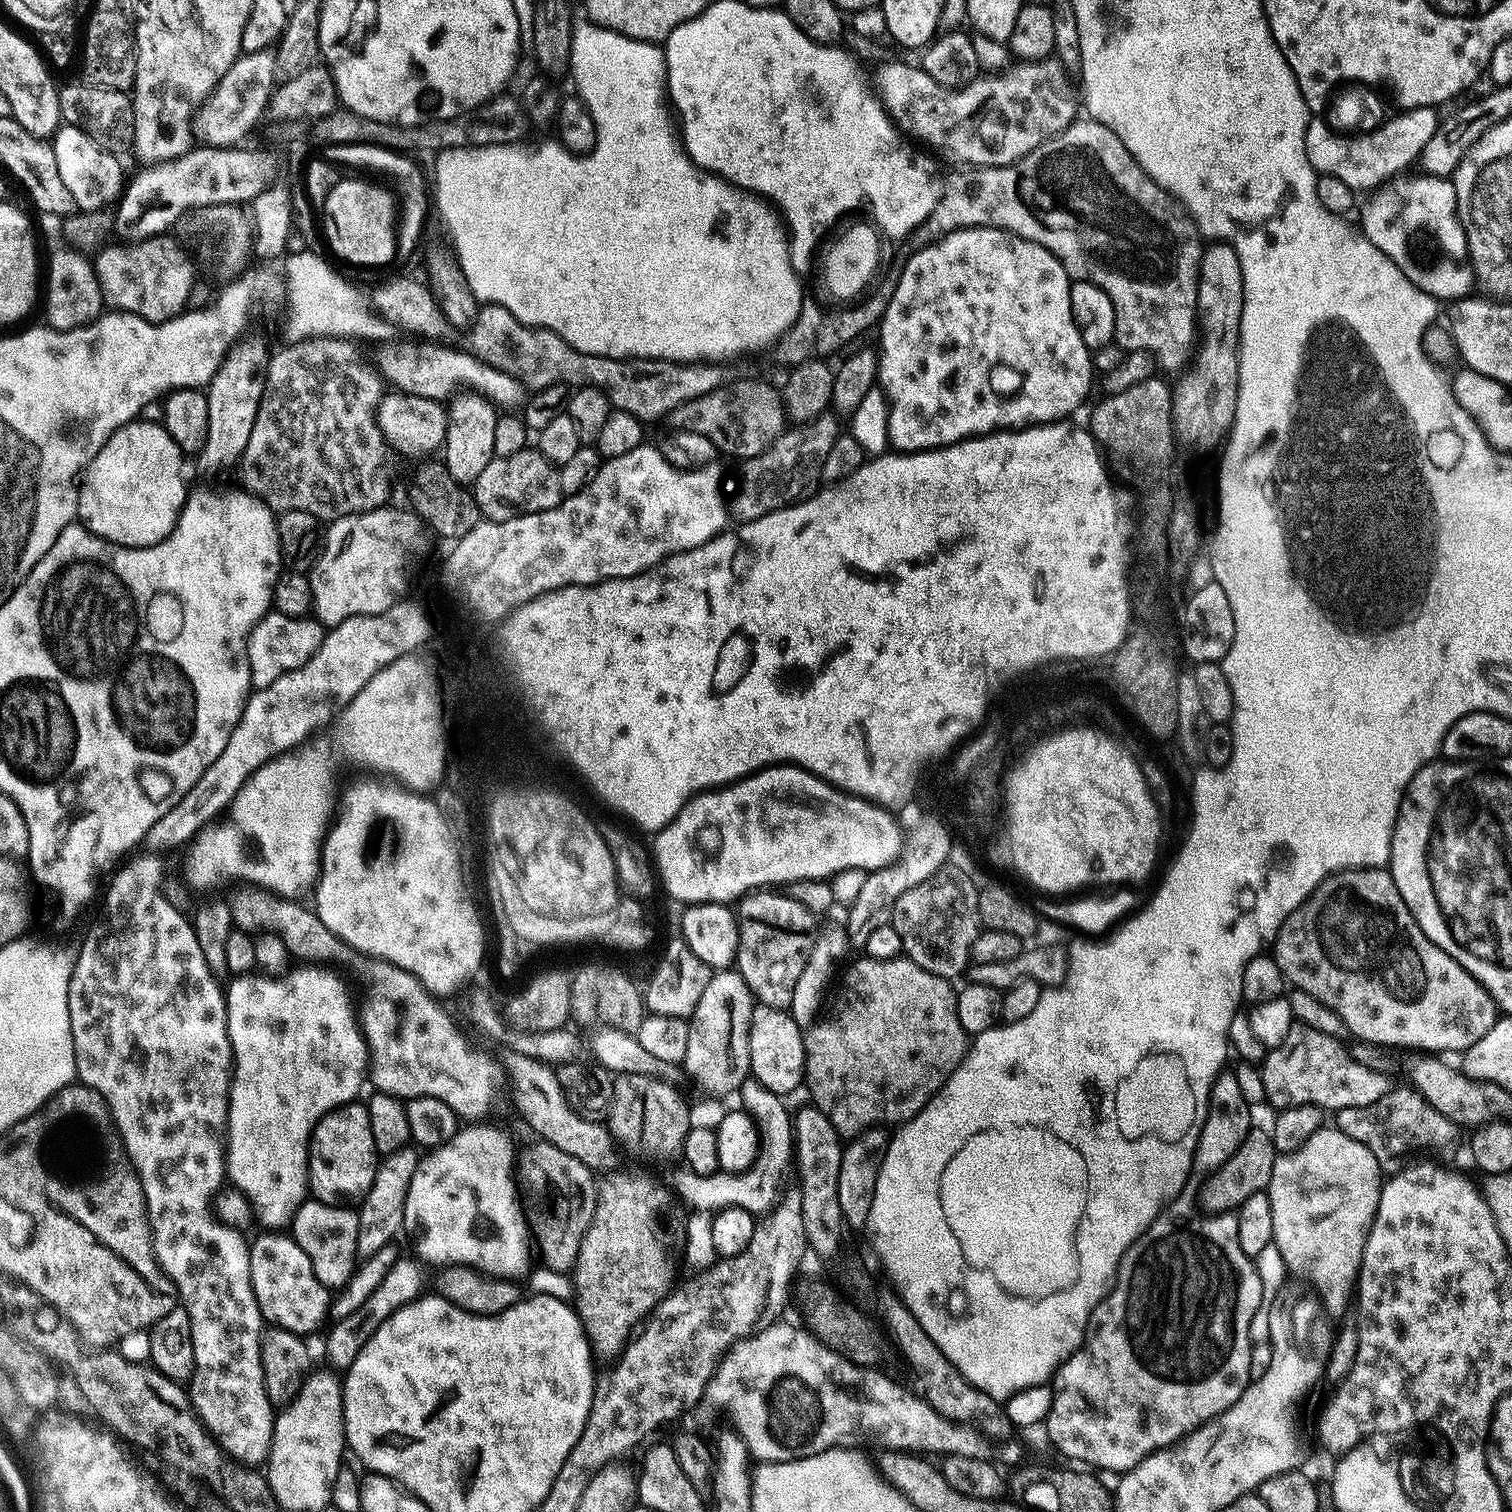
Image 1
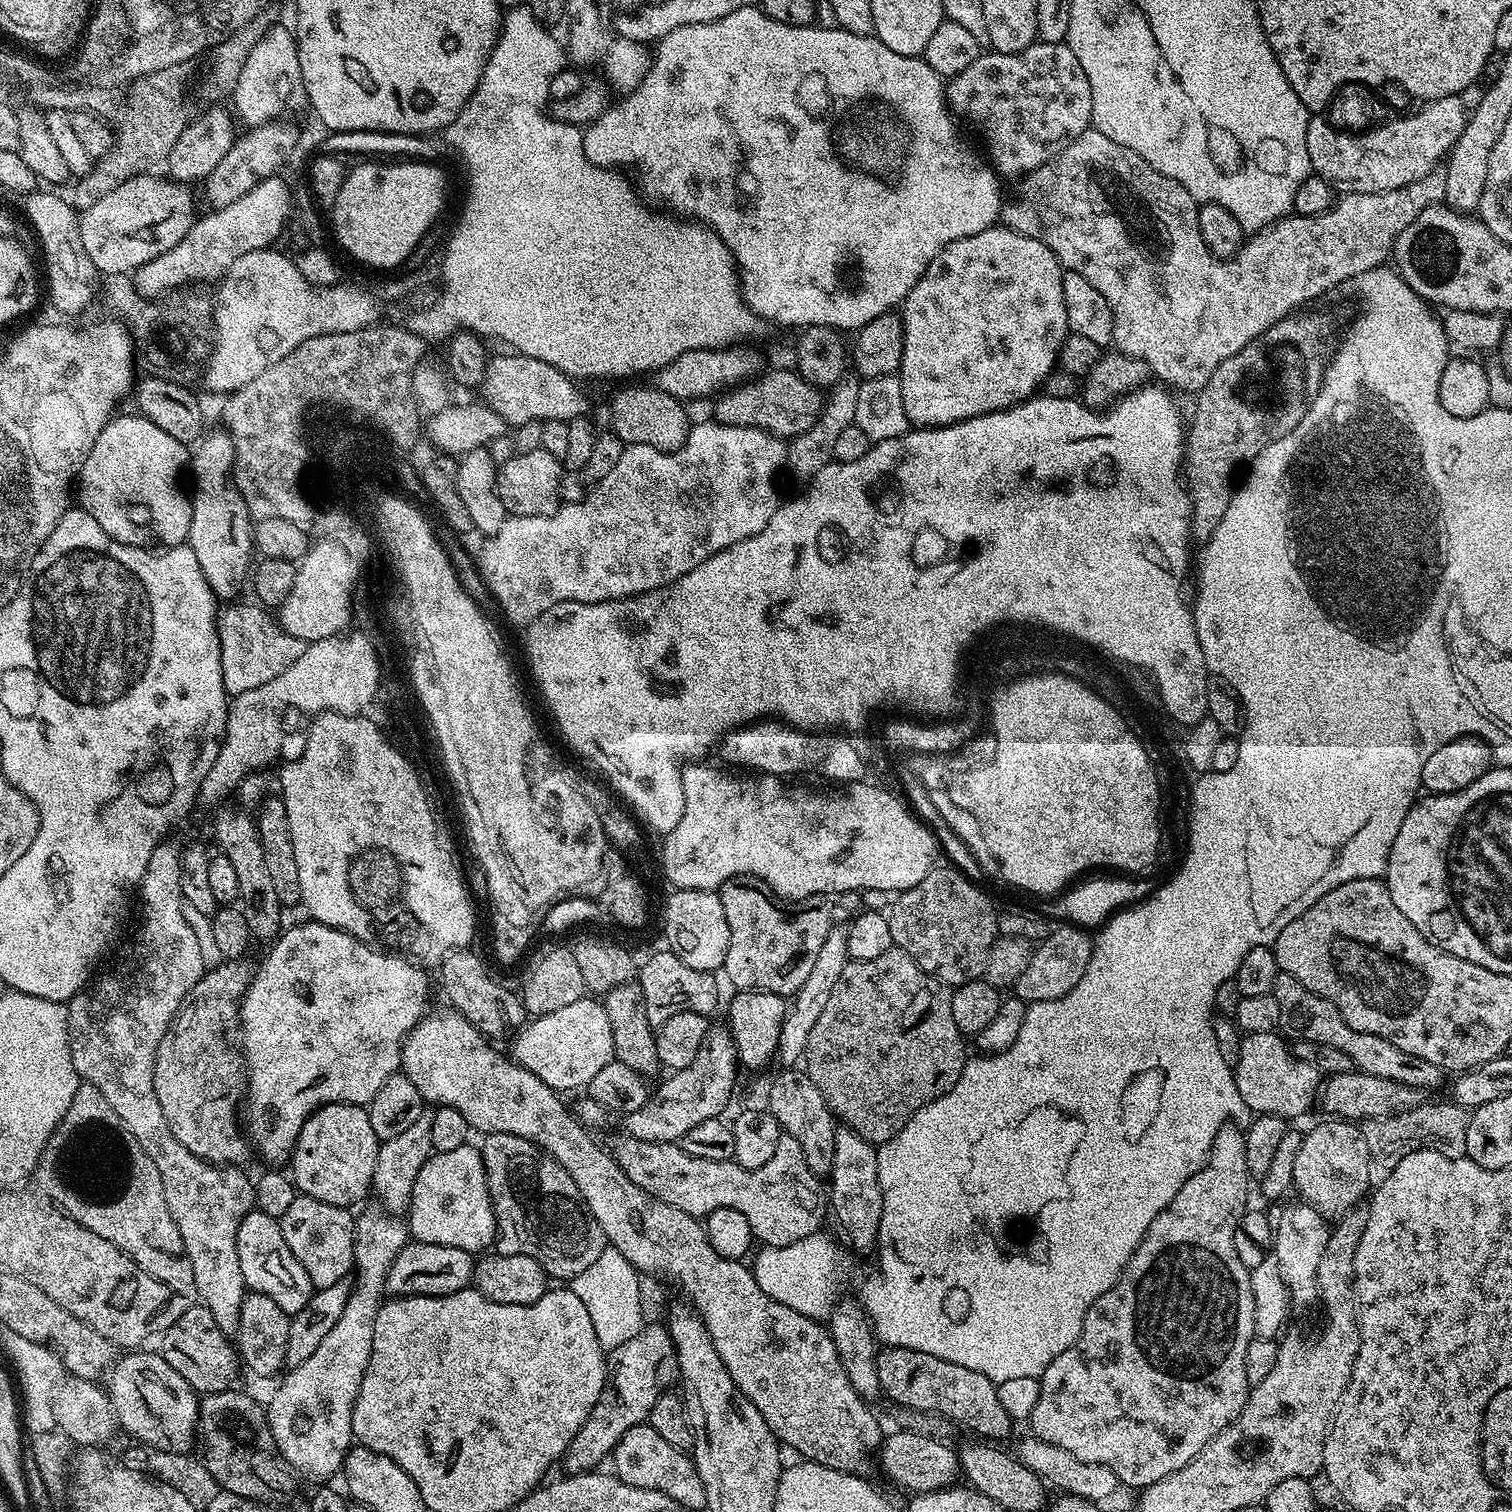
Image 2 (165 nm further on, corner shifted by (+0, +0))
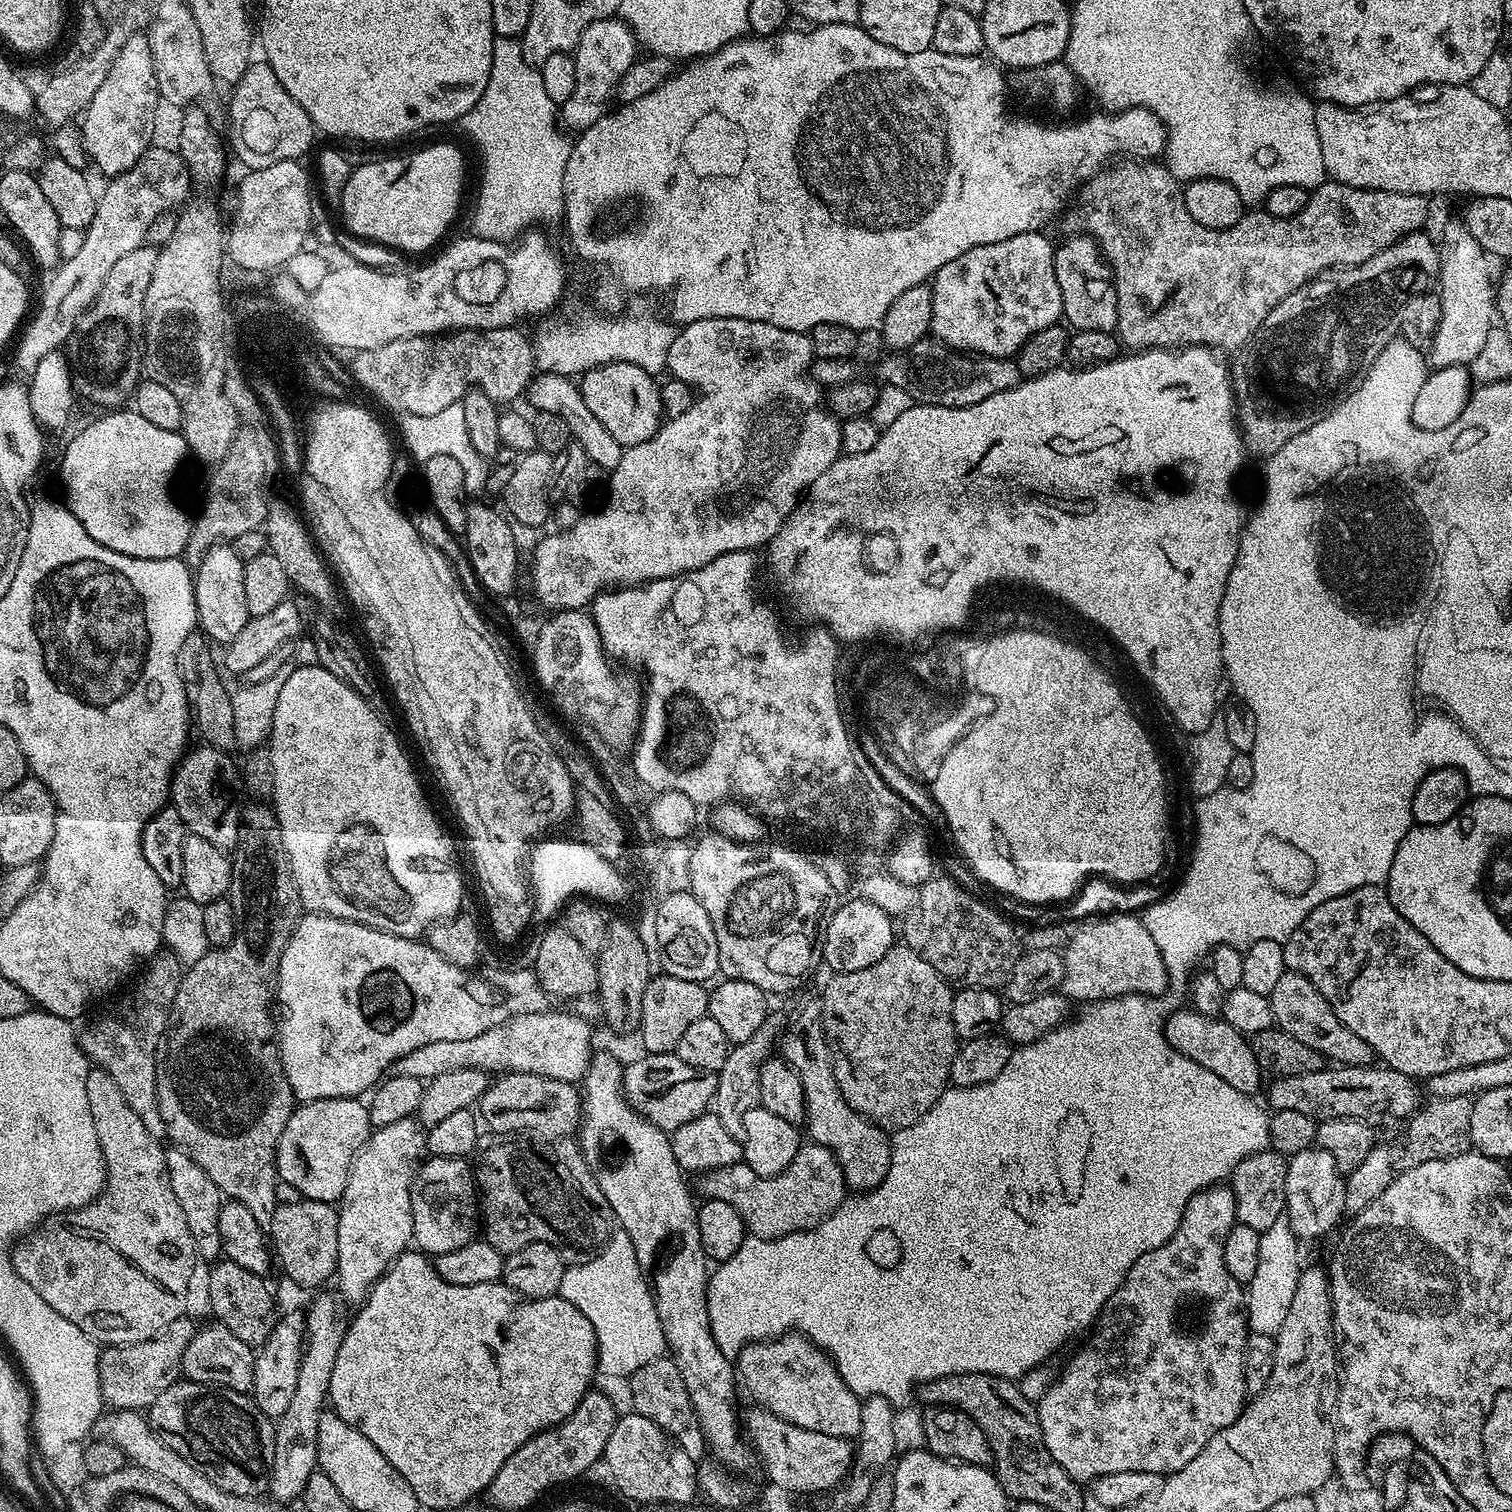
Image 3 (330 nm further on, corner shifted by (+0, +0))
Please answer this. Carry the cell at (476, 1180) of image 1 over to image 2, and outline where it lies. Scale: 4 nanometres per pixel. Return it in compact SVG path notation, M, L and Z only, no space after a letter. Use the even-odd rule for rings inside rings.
M467 1143L458 1146L458 1150L437 1152L428 1157L426 1166L418 1170L418 1182L414 1182L412 1206L406 1213L406 1223L415 1239L454 1246L473 1254L483 1253L483 1248L495 1241L496 1215L492 1199L488 1197L479 1147Z

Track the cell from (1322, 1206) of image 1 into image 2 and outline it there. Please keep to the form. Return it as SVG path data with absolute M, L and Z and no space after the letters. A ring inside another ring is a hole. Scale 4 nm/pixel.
M1328 1118L1325 1121L1325 1124L1320 1124L1317 1128L1310 1129L1308 1133L1306 1131L1303 1133L1298 1158L1294 1158L1292 1183L1295 1191L1300 1191L1299 1199L1303 1203L1315 1208L1325 1218L1339 1218L1369 1195L1368 1183L1372 1180L1374 1165L1364 1141L1363 1131L1355 1123L1339 1118Z

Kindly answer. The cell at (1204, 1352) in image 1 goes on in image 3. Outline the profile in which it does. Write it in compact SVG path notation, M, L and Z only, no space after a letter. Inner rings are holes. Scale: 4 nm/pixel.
M1223 1183L1213 1184L1211 1188L1204 1188L1194 1194L1190 1202L1186 1202L1186 1210L1178 1222L1178 1230L1174 1230L1165 1244L1142 1254L1142 1258L1138 1258L1138 1262L1130 1266L1122 1286L1118 1286L1118 1290L1114 1290L1114 1294L1104 1303L1104 1309L1097 1316L1084 1349L1069 1362L1061 1376L1057 1375L1053 1379L1052 1385L1038 1402L1040 1429L1046 1442L1046 1450L1052 1452L1054 1462L1058 1462L1062 1470L1066 1470L1071 1480L1091 1482L1102 1474L1118 1474L1118 1470L1142 1470L1161 1477L1177 1472L1202 1450L1202 1446L1206 1446L1206 1442L1210 1442L1210 1438L1214 1438L1214 1434L1218 1434L1218 1430L1230 1426L1240 1417L1246 1403L1242 1354L1250 1331L1246 1315L1246 1292L1230 1274L1230 1270L1226 1270L1226 1262L1222 1258L1226 1234L1230 1234L1236 1223L1236 1203L1231 1187Z

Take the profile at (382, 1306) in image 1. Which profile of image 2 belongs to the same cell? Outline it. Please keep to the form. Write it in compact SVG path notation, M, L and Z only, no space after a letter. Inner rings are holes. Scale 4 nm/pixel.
M413 1239L405 1244L403 1250L394 1258L390 1270L386 1274L384 1291L389 1297L405 1296L449 1296L469 1287L473 1283L473 1253Z

